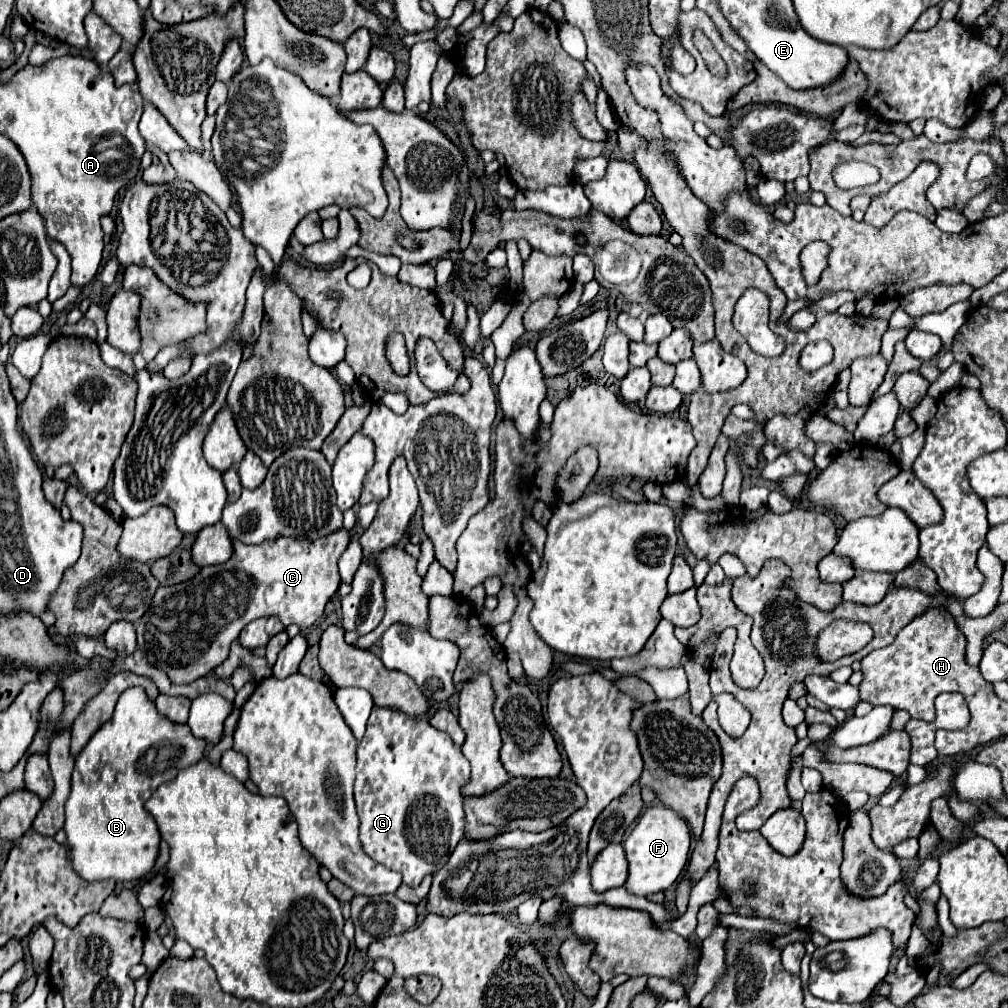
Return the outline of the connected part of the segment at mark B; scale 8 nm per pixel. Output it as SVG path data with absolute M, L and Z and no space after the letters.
M128 688L120 696L114 716L84 746L84 750L76 758L72 772L72 792L66 800L64 832L68 858L80 878L88 882L106 878L130 882L146 876L154 868L160 846L160 832L154 818L144 810L144 802L160 784L170 782L182 768L196 764L204 756L202 748L206 748L206 742L196 738L190 732L188 724L172 724L162 718L156 712L154 702L146 698L146 692L142 688Z

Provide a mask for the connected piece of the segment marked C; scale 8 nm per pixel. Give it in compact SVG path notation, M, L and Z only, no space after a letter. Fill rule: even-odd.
M344 528L338 530L336 534L328 534L318 540L278 538L258 545L234 542L234 554L222 566L202 568L202 572L188 582L182 582L176 586L160 586L156 590L148 612L144 614L144 618L136 628L138 648L146 654L148 662L164 670L174 684L190 684L206 676L220 662L224 662L228 658L230 644L238 638L242 628L260 616L278 616L286 628L290 624L298 624L300 628L310 628L324 614L328 600L336 594L340 586L340 574L336 564L342 552L346 550L348 542L350 542L350 534ZM154 610L160 610L158 612L160 618L184 618L184 620L178 624L174 634L166 634L150 624L150 618L156 616Z

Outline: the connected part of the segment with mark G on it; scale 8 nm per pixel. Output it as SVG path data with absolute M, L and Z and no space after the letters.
M374 708L368 718L368 730L366 730L362 742L358 744L358 764L356 764L356 782L354 782L354 800L356 800L358 818L360 818L360 842L364 846L364 852L370 858L374 858L378 864L400 872L404 878L404 884L408 884L410 888L416 888L426 874L438 872L446 864L448 856L452 854L452 850L464 836L464 810L462 810L460 788L462 788L462 784L466 784L470 780L468 774L470 774L470 764L464 758L460 746L456 746L448 734L434 730L426 718L412 718L412 716L406 716L404 712L390 710L390 708Z

